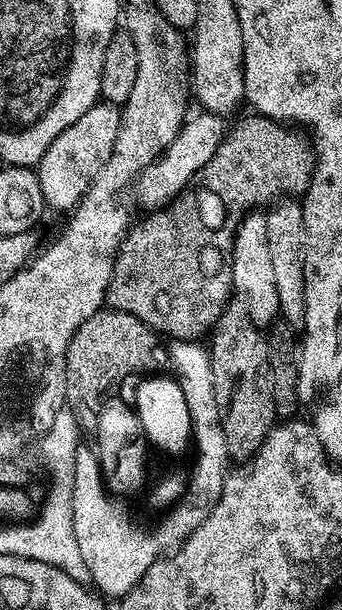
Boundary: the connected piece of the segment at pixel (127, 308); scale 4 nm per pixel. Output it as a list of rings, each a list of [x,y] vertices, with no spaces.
[[[250,113],[235,128],[228,130],[220,141],[219,147],[213,153],[212,159],[198,171],[198,174],[169,204],[160,210],[152,210],[135,228],[128,230],[122,236],[118,244],[119,251],[114,252],[115,265],[111,269],[111,274],[107,281],[106,306],[112,311],[124,311],[133,317],[140,319],[143,324],[160,336],[172,335],[175,341],[199,341],[214,328],[215,322],[221,317],[223,310],[233,299],[233,288],[231,285],[231,257],[230,253],[235,244],[235,231],[243,222],[244,215],[252,209],[267,209],[280,201],[290,200],[292,197],[302,197],[307,193],[307,186],[311,184],[311,174],[315,171],[315,158],[313,147],[298,135],[298,130],[284,125],[276,120],[268,119],[266,115]]]

